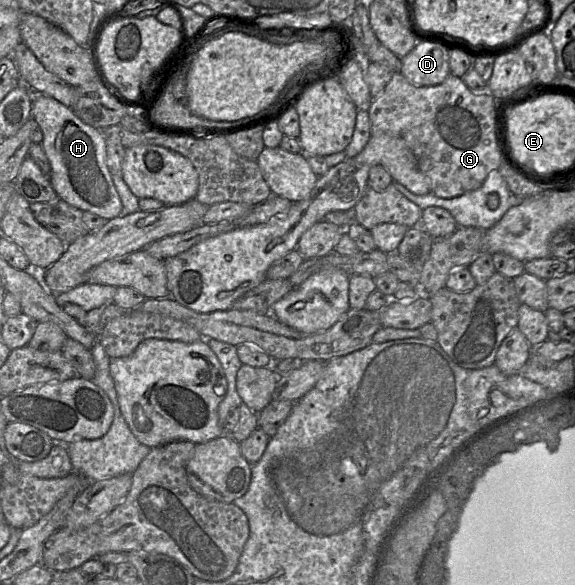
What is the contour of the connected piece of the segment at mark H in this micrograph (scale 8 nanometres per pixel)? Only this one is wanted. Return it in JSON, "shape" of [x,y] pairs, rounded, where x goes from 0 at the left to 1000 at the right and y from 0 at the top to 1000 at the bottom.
{"shape":[[[57,161],[54,198],[75,227],[71,250],[87,279],[85,308],[99,335],[186,378],[207,371],[214,354],[184,280],[184,238],[177,224],[148,212],[123,185],[80,162]]]}

